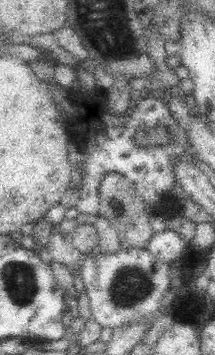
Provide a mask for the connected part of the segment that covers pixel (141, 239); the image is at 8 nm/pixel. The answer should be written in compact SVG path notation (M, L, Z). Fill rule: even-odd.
M105 173L98 186L99 213L116 228L122 248L146 248L150 238L155 234L150 226L149 214L144 206L145 201L136 193L131 183L119 173Z

